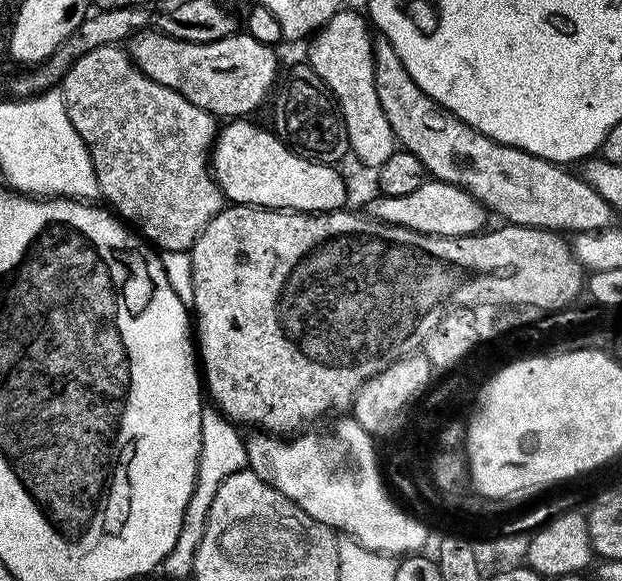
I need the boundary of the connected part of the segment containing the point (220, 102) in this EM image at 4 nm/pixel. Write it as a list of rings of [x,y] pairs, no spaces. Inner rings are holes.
[[[146,29],[127,40],[129,58],[151,81],[175,89],[191,105],[199,105],[208,115],[225,121],[252,116],[252,111],[265,98],[270,98],[278,82],[277,55],[273,51],[276,50],[270,44],[255,41],[248,33],[228,35],[210,43],[192,43],[179,41],[156,29]]]

